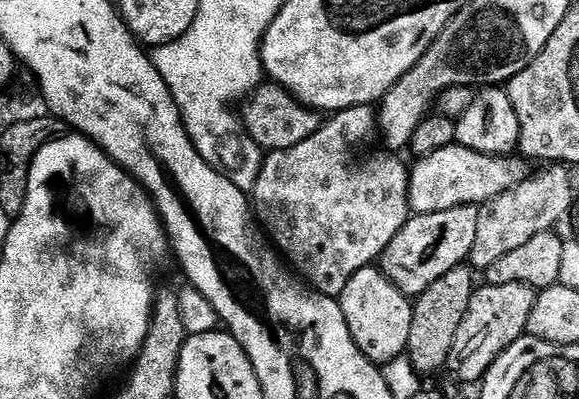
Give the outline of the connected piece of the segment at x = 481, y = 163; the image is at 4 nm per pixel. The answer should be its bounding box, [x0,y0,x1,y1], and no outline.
[436,141,527,210]

